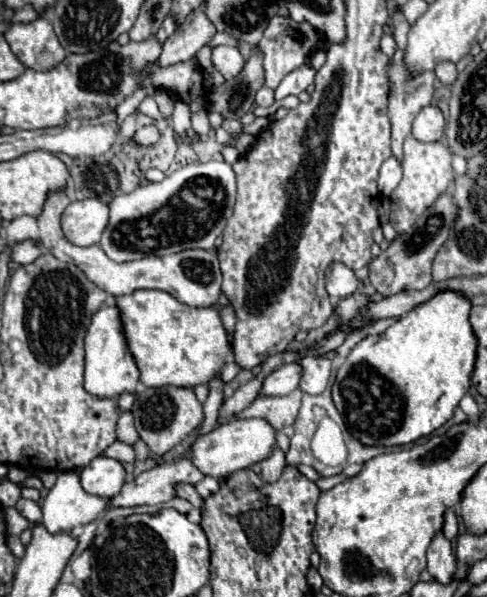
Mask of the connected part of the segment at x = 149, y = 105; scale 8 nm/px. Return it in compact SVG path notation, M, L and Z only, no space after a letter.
M144 97L144 101L140 103L138 111L140 111L140 113L144 113L144 115L148 115L148 117L152 117L154 121L156 121L156 119L160 119L160 111L158 111L158 105L156 105L154 97Z

